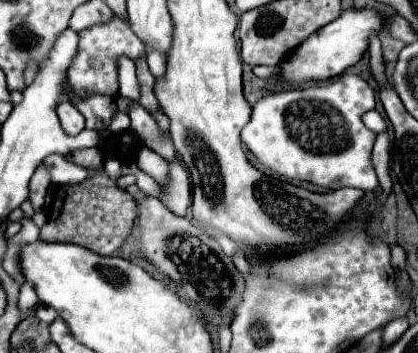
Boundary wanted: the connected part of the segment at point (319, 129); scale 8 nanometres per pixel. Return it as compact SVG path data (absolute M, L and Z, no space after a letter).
M343 75L337 81L321 87L277 91L263 95L253 105L251 121L243 127L241 141L263 167L279 173L281 177L287 177L287 181L309 181L327 189L357 187L363 191L375 191L379 187L371 163L375 133L369 131L361 121L361 115L371 109L375 109L375 91L357 75Z

